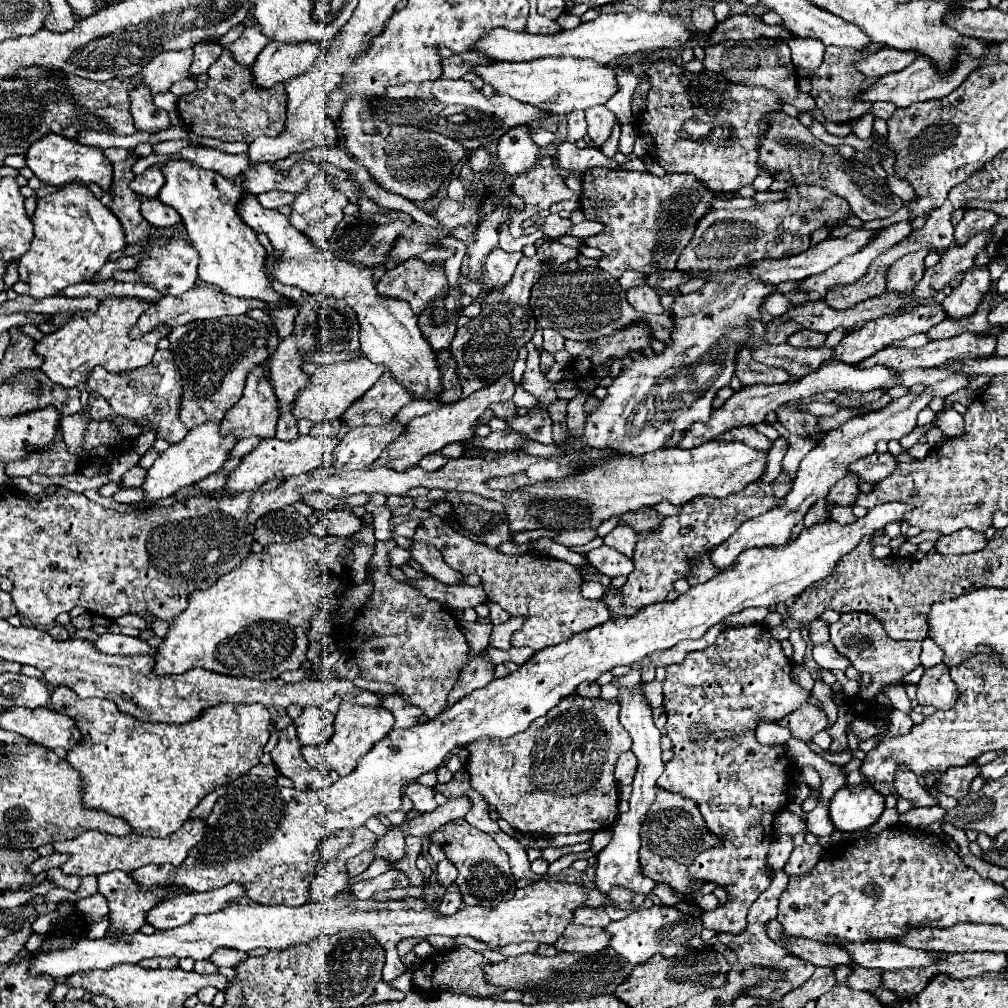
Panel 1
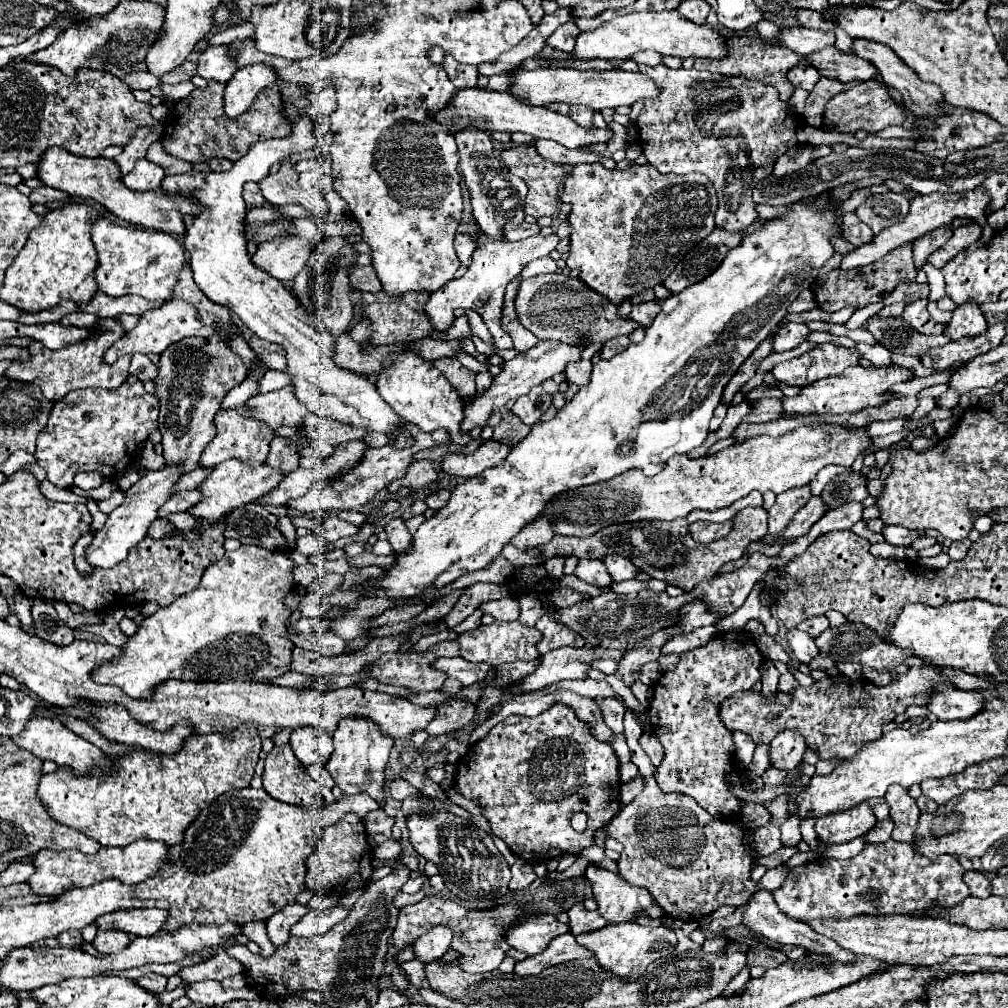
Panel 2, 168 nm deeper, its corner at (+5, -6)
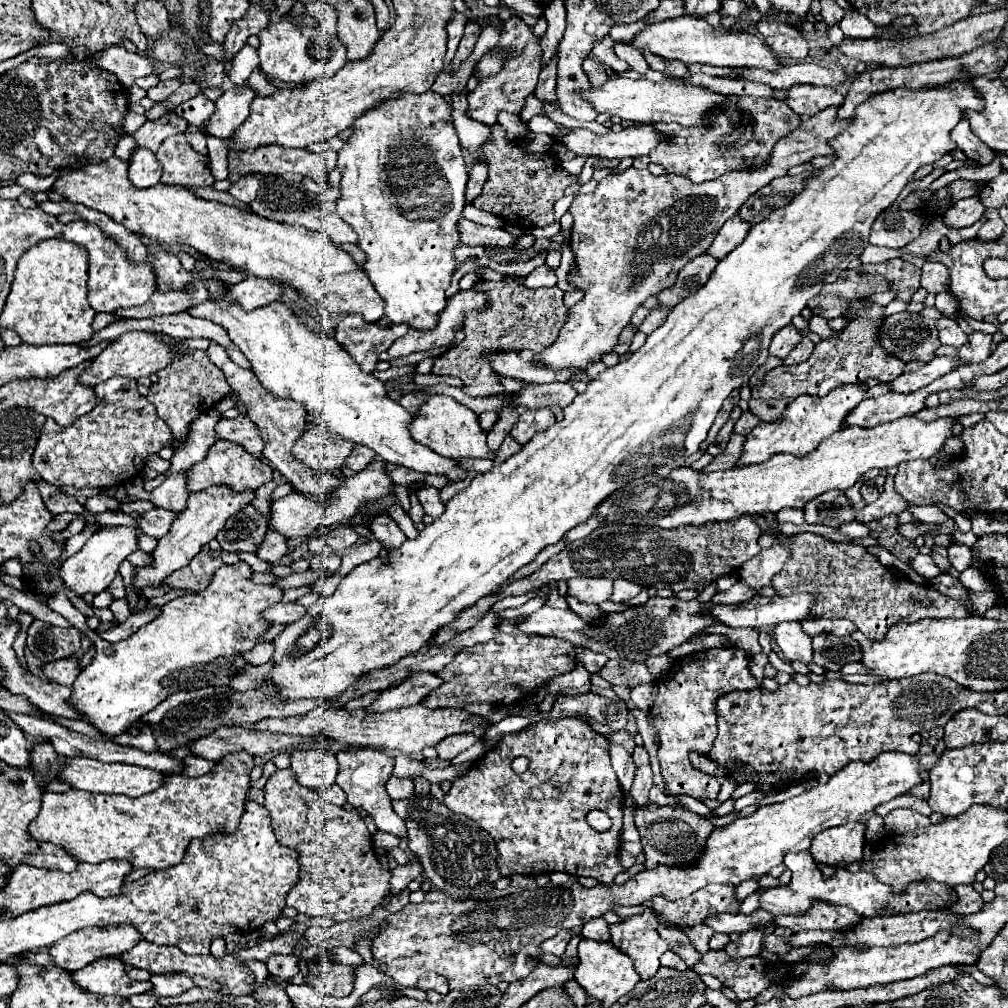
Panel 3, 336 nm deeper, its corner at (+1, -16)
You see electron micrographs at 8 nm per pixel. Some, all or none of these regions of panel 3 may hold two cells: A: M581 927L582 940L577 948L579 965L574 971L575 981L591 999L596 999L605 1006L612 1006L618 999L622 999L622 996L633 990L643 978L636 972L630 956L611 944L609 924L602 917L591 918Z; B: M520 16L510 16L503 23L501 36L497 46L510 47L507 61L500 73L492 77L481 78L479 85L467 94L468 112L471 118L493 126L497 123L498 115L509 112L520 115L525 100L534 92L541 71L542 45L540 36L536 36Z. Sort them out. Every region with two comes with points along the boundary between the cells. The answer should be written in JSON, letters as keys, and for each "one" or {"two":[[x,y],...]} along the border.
{"A":{"two":[[582,937],[596,939],[610,941]]},"B":"one"}

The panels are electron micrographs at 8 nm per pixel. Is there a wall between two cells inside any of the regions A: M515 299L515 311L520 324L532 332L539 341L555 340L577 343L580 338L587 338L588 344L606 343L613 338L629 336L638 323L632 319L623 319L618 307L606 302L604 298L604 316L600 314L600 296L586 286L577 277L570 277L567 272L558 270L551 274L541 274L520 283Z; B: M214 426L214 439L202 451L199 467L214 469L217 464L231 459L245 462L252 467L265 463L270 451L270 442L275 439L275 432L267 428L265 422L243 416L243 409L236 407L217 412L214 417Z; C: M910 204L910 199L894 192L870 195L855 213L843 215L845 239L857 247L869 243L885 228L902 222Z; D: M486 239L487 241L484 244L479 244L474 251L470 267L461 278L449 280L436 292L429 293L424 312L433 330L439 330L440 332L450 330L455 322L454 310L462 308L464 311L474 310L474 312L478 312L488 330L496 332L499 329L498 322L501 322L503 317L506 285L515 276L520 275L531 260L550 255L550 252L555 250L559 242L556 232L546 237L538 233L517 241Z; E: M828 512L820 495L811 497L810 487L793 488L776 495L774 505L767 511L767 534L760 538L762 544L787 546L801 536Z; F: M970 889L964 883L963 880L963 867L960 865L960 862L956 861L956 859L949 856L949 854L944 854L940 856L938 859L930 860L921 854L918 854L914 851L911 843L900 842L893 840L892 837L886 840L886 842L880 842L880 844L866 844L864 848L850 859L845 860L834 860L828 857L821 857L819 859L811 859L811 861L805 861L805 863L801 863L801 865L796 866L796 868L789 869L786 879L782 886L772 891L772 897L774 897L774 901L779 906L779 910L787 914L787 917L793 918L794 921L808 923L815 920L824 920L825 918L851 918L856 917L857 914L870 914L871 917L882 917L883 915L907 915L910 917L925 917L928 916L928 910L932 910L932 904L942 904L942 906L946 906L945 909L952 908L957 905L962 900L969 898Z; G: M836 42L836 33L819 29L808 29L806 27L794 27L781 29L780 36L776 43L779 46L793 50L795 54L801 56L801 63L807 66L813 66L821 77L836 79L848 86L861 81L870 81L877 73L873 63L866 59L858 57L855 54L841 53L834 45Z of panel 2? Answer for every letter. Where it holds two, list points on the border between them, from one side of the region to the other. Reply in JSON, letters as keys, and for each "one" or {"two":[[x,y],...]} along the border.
{"A":"one","B":"one","C":{"two":[[855,213],[865,224],[875,234]]},"D":"one","E":{"two":[[810,496],[806,503],[789,520],[784,529],[780,532],[767,533]]},"F":"one","G":{"two":[[833,45],[816,49],[801,57]]}}

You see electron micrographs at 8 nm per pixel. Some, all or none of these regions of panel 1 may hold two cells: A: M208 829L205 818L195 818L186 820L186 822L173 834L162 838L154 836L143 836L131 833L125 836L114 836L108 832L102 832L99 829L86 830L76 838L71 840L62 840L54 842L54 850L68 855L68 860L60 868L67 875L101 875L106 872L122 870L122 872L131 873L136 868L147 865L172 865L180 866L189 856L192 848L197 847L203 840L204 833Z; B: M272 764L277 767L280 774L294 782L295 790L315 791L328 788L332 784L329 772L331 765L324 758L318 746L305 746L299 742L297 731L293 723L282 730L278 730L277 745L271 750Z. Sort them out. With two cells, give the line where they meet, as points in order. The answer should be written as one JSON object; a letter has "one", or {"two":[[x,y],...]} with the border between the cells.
{"A":"one","B":{"two":[[302,747],[301,755],[311,765],[328,775]]}}

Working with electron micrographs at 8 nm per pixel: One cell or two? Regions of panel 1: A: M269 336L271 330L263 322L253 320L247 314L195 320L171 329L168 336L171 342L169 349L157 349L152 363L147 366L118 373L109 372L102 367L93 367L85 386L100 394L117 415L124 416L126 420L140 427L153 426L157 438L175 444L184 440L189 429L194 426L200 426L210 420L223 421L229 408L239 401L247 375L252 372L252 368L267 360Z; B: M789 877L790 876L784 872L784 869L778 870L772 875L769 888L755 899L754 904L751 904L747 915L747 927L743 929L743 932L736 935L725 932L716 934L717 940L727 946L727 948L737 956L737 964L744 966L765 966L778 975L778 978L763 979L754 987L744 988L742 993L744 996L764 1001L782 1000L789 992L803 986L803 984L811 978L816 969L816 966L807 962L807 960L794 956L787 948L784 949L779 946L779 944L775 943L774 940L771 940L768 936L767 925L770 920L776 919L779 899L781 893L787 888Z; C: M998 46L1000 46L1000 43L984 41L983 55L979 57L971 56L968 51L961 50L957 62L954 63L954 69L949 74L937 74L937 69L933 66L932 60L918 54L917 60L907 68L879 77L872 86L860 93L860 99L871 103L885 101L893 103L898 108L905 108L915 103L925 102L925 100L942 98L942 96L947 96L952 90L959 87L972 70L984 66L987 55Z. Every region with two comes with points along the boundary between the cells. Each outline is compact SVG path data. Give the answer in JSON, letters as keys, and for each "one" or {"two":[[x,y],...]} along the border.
{"A":{"two":[[169,349],[172,359],[179,370],[182,382],[179,416],[182,423],[188,429]]},"B":"one","C":"one"}

